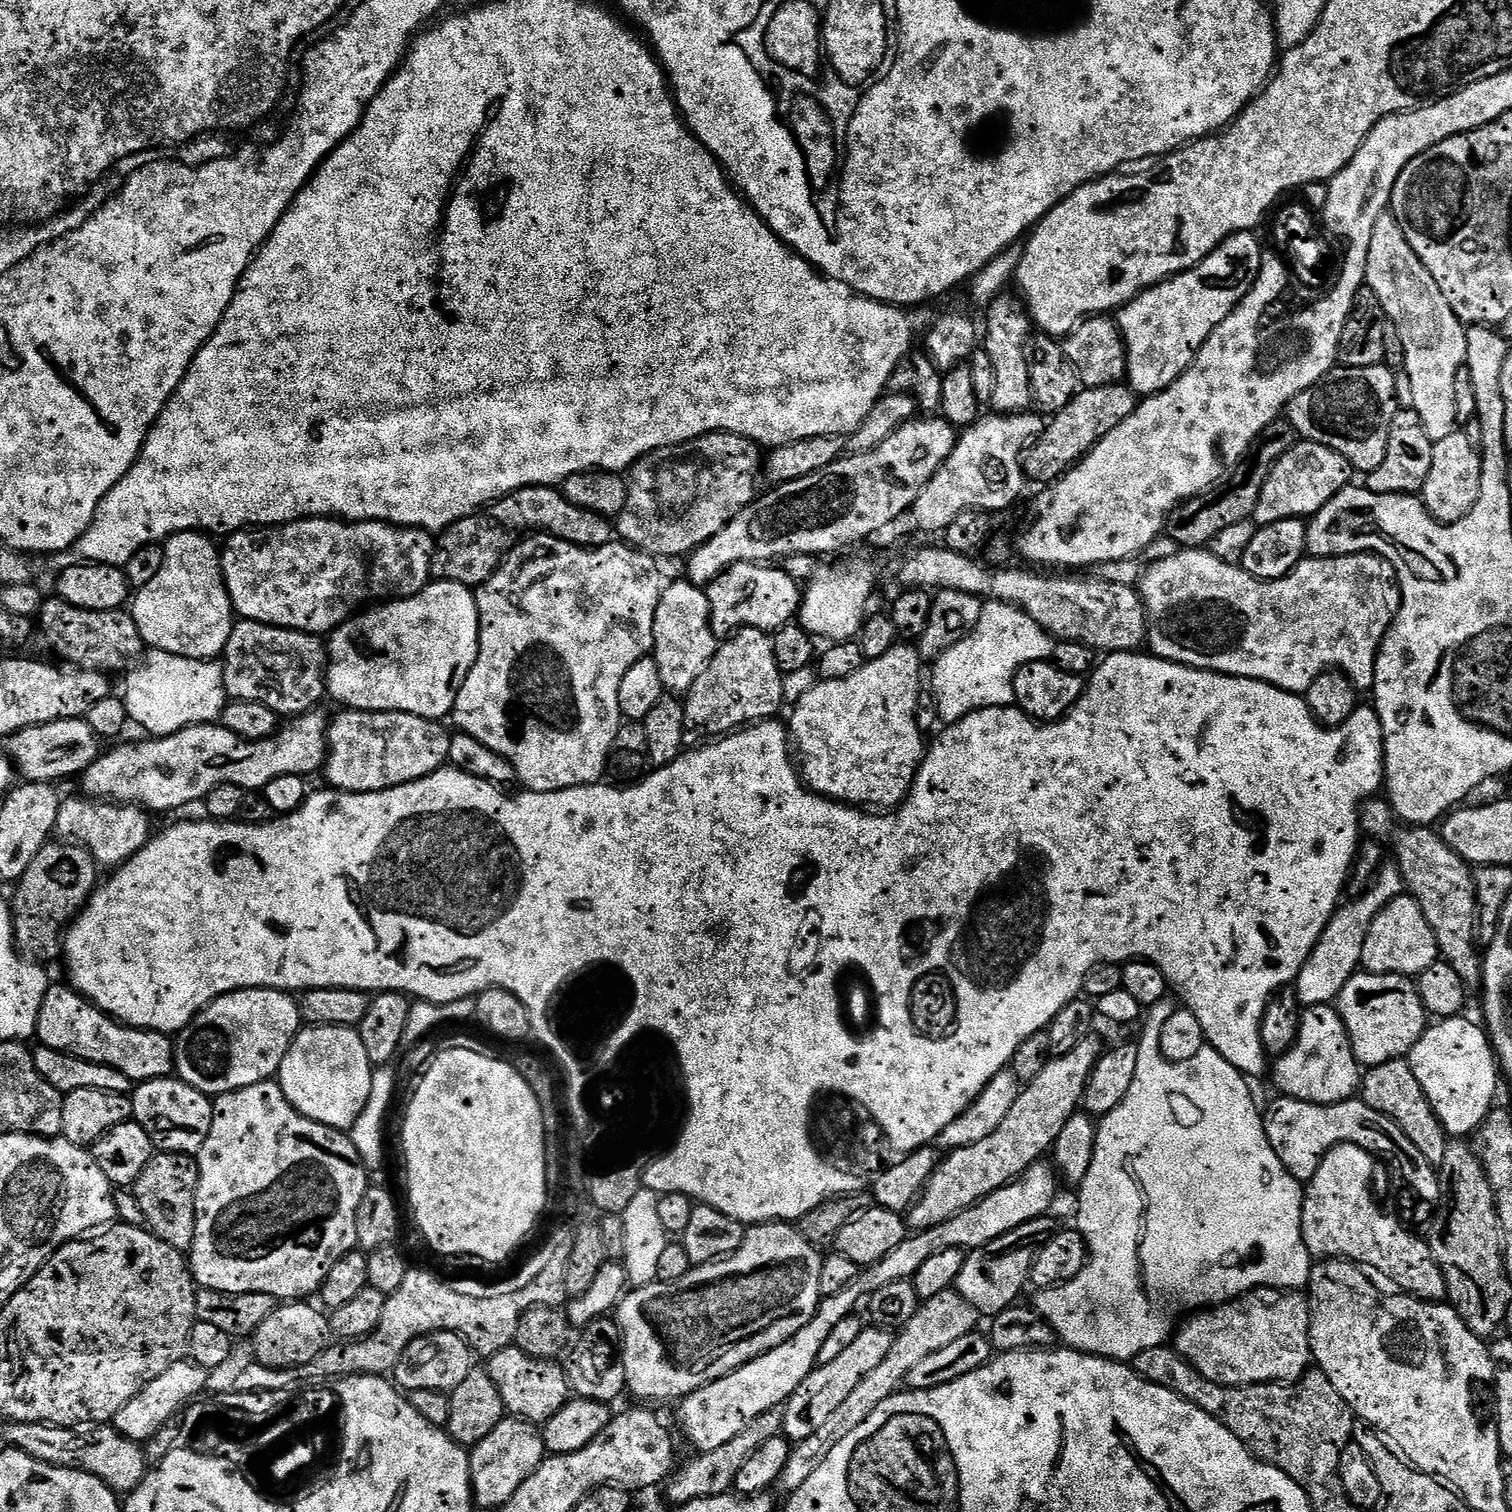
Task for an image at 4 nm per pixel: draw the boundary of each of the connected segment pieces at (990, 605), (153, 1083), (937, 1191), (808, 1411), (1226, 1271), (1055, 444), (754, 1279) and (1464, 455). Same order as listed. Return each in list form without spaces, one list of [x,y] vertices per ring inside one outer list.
[[[988,600],[985,603],[982,610],[982,618],[978,618],[978,626],[974,626],[974,630],[966,638],[962,638],[954,646],[950,646],[950,650],[946,650],[937,658],[931,665],[932,668],[932,685],[930,685],[931,691],[936,698],[936,711],[939,712],[941,721],[955,722],[966,718],[970,713],[977,712],[983,708],[1006,708],[1016,703],[1016,695],[1014,694],[1014,678],[1018,674],[1018,670],[1022,666],[1026,666],[1030,662],[1038,662],[1039,660],[1048,660],[1054,652],[1054,640],[1044,628],[1023,611],[1021,608],[1017,608],[1014,604],[1004,604],[1001,600]]]
[[[165,1078],[137,1083],[131,1098],[132,1119],[150,1134],[153,1149],[190,1157],[200,1153],[210,1134],[213,1097],[202,1094],[202,1090],[194,1090],[194,1086],[182,1079]]]
[[[1093,1034],[1082,1038],[1082,1042],[1078,1042],[1078,1046],[1074,1046],[1074,1050],[1070,1050],[1070,1054],[1052,1057],[1046,1070],[1042,1070],[1042,1074],[1038,1074],[1038,1078],[1034,1078],[1029,1084],[1021,1087],[1018,1102],[1014,1102],[1014,1106],[1010,1106],[1010,1114],[1006,1114],[1006,1118],[1002,1118],[1002,1126],[998,1126],[998,1130],[994,1130],[994,1134],[982,1138],[982,1142],[974,1142],[974,1146],[951,1149],[941,1159],[940,1165],[936,1167],[934,1174],[928,1179],[927,1186],[921,1192],[919,1200],[906,1213],[906,1223],[909,1229],[921,1232],[930,1230],[934,1226],[942,1226],[942,1222],[954,1218],[962,1210],[966,1210],[982,1198],[994,1194],[994,1190],[1011,1184],[1029,1166],[1045,1159],[1053,1151],[1058,1134],[1062,1134],[1066,1122],[1070,1122],[1070,1118],[1077,1115],[1078,1109],[1083,1105],[1086,1082],[1090,1078],[1094,1066],[1106,1051],[1106,1044],[1103,1044],[1098,1036]]]
[[[866,1326],[855,1342],[843,1354],[838,1354],[838,1358],[834,1358],[834,1362],[813,1368],[811,1374],[800,1383],[796,1393],[783,1405],[783,1435],[792,1442],[810,1438],[810,1434],[814,1434],[814,1430],[824,1425],[830,1419],[830,1414],[842,1406],[842,1401],[858,1387],[858,1382],[862,1382],[862,1378],[866,1378],[866,1374],[875,1370],[884,1361],[886,1354],[890,1354],[893,1339],[893,1333],[887,1328]]]
[[[1169,994],[1152,1008],[1147,1009],[1143,1017],[1144,1029],[1138,1037],[1138,1071],[1134,1074],[1134,1082],[1126,1098],[1110,1114],[1099,1121],[1096,1130],[1094,1158],[1090,1162],[1090,1170],[1086,1170],[1084,1181],[1078,1185],[1080,1205],[1076,1208],[1075,1231],[1084,1235],[1088,1244],[1090,1257],[1084,1269],[1073,1280],[1067,1280],[1058,1288],[1042,1288],[1035,1293],[1034,1307],[1039,1319],[1046,1321],[1055,1330],[1057,1337],[1067,1347],[1076,1352],[1086,1352],[1089,1356],[1103,1356],[1105,1360],[1130,1362],[1142,1350],[1165,1347],[1173,1339],[1178,1328],[1176,1315],[1189,1310],[1203,1310],[1228,1300],[1237,1299],[1245,1294],[1255,1293],[1255,1288],[1280,1288],[1276,1290],[1304,1290],[1308,1287],[1308,1279],[1314,1267],[1313,1257],[1309,1256],[1302,1238],[1302,1206],[1304,1205],[1304,1188],[1301,1181],[1296,1180],[1282,1166],[1278,1154],[1274,1154],[1274,1146],[1266,1138],[1262,1108],[1256,1105],[1252,1097],[1249,1081],[1222,1054],[1205,1047],[1194,1054],[1186,1062],[1170,1062],[1162,1054],[1160,1039],[1162,1026],[1166,1026],[1166,1018],[1178,1011],[1178,1000]]]
[[[1127,382],[1097,388],[1081,387],[1076,397],[1047,421],[1044,433],[1027,449],[1027,475],[1048,479],[1048,482],[1059,480],[1068,469],[1075,468],[1095,444],[1102,442],[1114,426],[1122,426],[1122,422],[1134,414],[1137,403],[1138,393]]]
[[[788,1222],[753,1224],[745,1231],[742,1246],[738,1246],[738,1250],[734,1254],[730,1254],[722,1260],[716,1260],[712,1264],[695,1265],[686,1275],[678,1278],[678,1282],[670,1282],[669,1284],[657,1282],[648,1284],[645,1288],[629,1291],[621,1299],[614,1312],[614,1319],[620,1330],[624,1369],[628,1379],[627,1391],[633,1392],[636,1396],[641,1396],[644,1400],[673,1400],[673,1402],[679,1402],[691,1392],[697,1392],[702,1386],[706,1386],[723,1376],[729,1376],[731,1372],[746,1366],[754,1358],[782,1346],[782,1342],[794,1338],[794,1334],[798,1334],[798,1330],[802,1330],[802,1326],[806,1326],[806,1322],[810,1322],[810,1318],[816,1313],[816,1308],[820,1305],[822,1297],[818,1290],[818,1278],[822,1274],[823,1261],[824,1256],[821,1249],[815,1248],[800,1233],[799,1227]]]
[[[1453,434],[1435,441],[1432,449],[1434,450],[1434,462],[1430,462],[1430,475],[1426,478],[1422,493],[1424,508],[1441,524],[1453,524],[1466,514],[1470,514],[1470,510],[1478,502],[1479,487],[1482,481],[1481,453],[1477,445],[1471,444],[1463,434]]]

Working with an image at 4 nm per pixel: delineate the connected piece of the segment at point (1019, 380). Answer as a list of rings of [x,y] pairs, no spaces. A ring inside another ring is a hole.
[[[1001,294],[986,309],[988,321],[982,324],[982,347],[994,362],[994,394],[991,407],[1000,414],[1027,412],[1033,407],[1032,383],[1028,369],[1027,347],[1034,336],[1032,317],[1015,295]]]

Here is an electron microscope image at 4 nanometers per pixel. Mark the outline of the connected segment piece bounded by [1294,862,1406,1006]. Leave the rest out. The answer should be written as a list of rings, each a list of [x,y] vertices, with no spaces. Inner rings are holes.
[[[1392,862],[1383,865],[1368,889],[1370,889],[1369,892],[1361,900],[1352,900],[1349,904],[1344,902],[1337,907],[1326,930],[1320,935],[1314,950],[1308,956],[1308,961],[1296,975],[1294,987],[1301,1005],[1332,1004],[1335,1001],[1340,995],[1342,986],[1346,986],[1346,982],[1350,982],[1350,978],[1355,976],[1361,967],[1362,946],[1366,946],[1366,934],[1374,918],[1390,901],[1405,895],[1406,892],[1403,874]]]

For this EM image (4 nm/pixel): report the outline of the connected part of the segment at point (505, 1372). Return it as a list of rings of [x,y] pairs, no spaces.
[[[515,1346],[498,1350],[487,1357],[486,1371],[494,1378],[498,1394],[502,1394],[504,1411],[509,1417],[526,1420],[530,1424],[543,1426],[548,1423],[570,1399],[568,1373],[565,1365],[555,1364],[552,1358],[541,1358],[526,1354]]]

